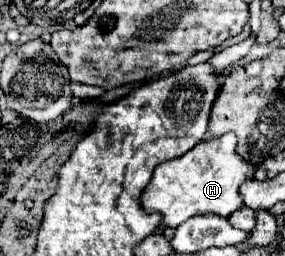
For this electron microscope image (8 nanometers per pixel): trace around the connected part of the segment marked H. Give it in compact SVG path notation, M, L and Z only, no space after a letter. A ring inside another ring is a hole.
M224 133L214 141L202 141L186 155L178 159L164 161L156 167L150 183L142 191L140 205L146 213L160 213L162 225L176 229L184 221L194 215L214 213L220 217L228 217L232 211L242 207L242 197L238 193L240 185L252 179L252 171L256 169L252 163L246 163L236 155L236 135Z

